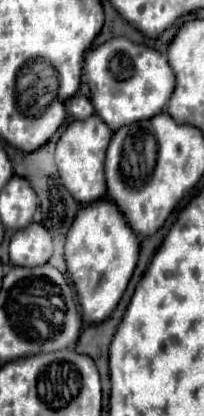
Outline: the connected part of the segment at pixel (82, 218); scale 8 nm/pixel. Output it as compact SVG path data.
M104 198L100 202L92 202L92 206L84 206L78 212L68 230L64 254L68 276L74 282L82 318L86 322L100 324L114 312L136 268L138 248L140 238L132 232L128 222L124 222L124 216L112 200Z

